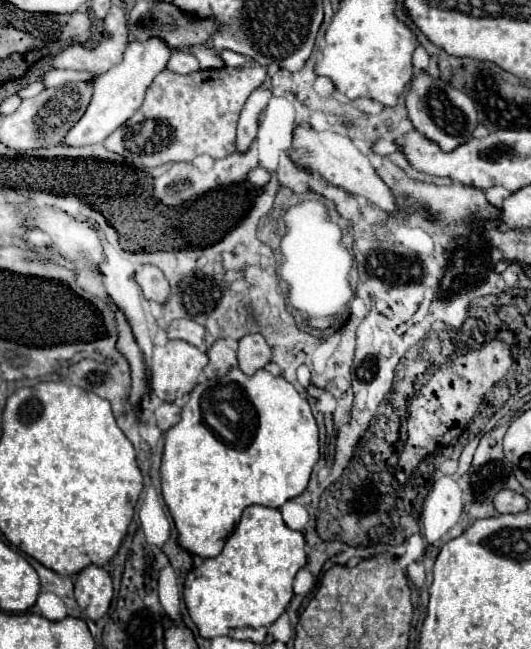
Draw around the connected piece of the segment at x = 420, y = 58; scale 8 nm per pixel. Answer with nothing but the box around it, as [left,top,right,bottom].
[413,44,429,70]

